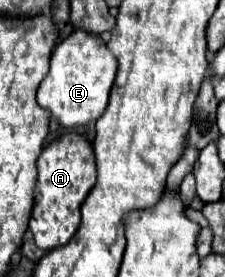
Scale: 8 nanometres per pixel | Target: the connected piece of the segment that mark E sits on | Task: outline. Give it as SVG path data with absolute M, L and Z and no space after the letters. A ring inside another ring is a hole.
M75 29L55 47L51 55L51 69L39 85L37 101L63 127L85 125L89 121L97 121L103 115L115 75L117 75L117 59L109 53L101 37L85 29Z

